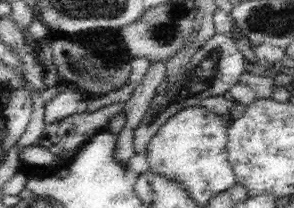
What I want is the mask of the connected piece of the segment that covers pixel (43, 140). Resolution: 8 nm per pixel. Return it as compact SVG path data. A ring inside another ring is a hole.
M116 102L93 112L76 113L50 125L46 124L42 137L32 145L46 147L55 157L62 152L76 151L122 109L125 109L125 102Z

